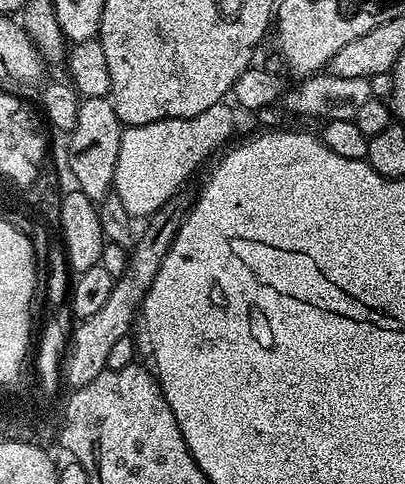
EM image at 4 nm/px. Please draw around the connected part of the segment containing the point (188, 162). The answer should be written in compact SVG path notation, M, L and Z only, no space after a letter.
M221 101L213 104L213 108L205 108L205 112L197 112L197 116L166 118L124 129L121 136L121 152L117 152L117 172L113 191L121 198L121 204L125 206L132 219L146 219L157 213L169 199L184 189L187 177L234 132L235 114L227 105L226 101Z

